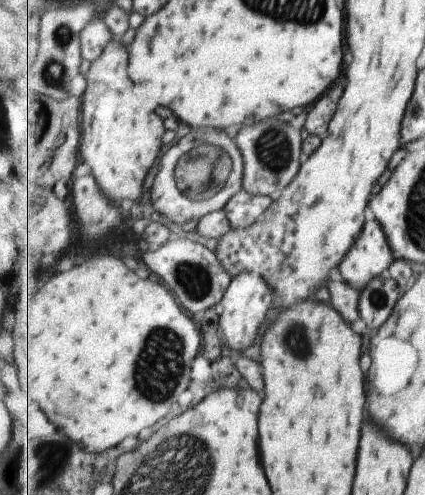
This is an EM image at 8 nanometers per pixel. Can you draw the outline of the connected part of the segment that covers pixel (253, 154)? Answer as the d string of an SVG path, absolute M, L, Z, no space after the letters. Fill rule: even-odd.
M267 119L259 125L245 126L236 142L244 157L243 187L253 195L269 196L274 202L281 199L285 188L299 173L301 157L301 133L293 129L288 122L279 119Z

